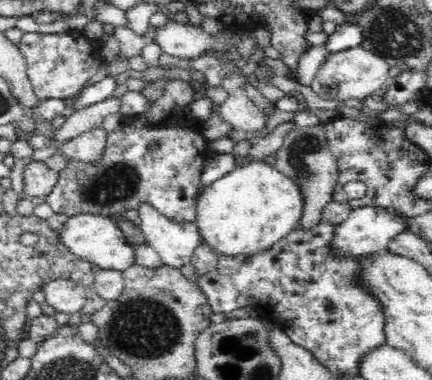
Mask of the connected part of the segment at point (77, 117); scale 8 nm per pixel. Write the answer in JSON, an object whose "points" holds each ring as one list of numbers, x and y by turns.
{"points":[[112,95,102,102,91,104,85,109,79,109,66,119,65,123,55,131,55,136,49,139,47,146,53,146,55,142,67,142,87,131,94,126,99,126,106,115,121,112,121,96]]}

